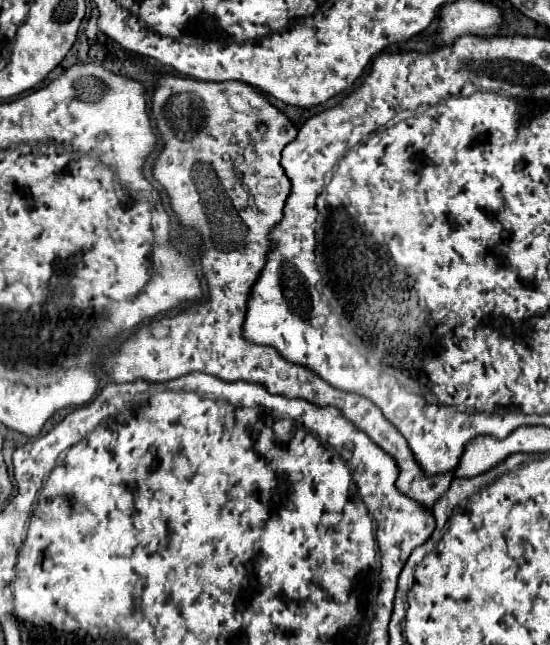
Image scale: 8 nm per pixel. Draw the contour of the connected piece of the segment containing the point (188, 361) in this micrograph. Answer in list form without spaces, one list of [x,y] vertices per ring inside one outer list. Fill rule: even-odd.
[[[178,76],[158,80],[158,88],[152,96],[152,114],[162,132],[164,150],[154,164],[154,178],[166,188],[179,224],[178,230],[172,228],[172,236],[180,239],[176,248],[190,257],[196,273],[204,277],[210,298],[203,293],[203,301],[183,303],[170,312],[145,320],[140,324],[142,328],[128,337],[120,337],[120,341],[126,342],[118,354],[106,360],[106,372],[114,382],[168,382],[190,372],[204,372],[228,382],[244,380],[262,384],[272,394],[302,398],[316,406],[334,406],[346,420],[358,426],[358,430],[368,434],[374,444],[394,456],[400,468],[396,488],[426,510],[432,510],[436,500],[446,494],[454,474],[424,476],[404,436],[368,398],[334,390],[308,368],[286,362],[274,348],[256,346],[242,338],[248,292],[266,264],[266,252],[270,248],[268,232],[282,218],[288,190],[274,188],[274,178],[266,178],[268,190],[264,192],[260,192],[258,186],[250,190],[246,184],[238,184],[242,182],[242,174],[236,166],[242,164],[244,152],[252,150],[252,134],[258,128],[260,110],[274,110],[274,106],[270,106],[256,88],[244,82],[212,84]],[[224,154],[230,154],[230,162],[222,158]],[[188,234],[199,234],[202,244],[198,248],[193,246]]]

